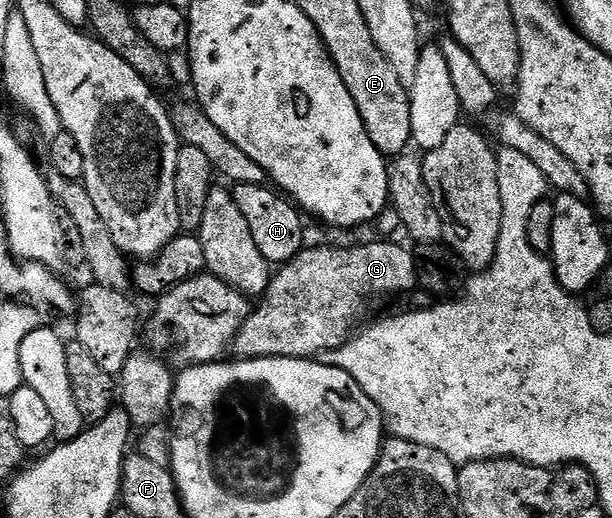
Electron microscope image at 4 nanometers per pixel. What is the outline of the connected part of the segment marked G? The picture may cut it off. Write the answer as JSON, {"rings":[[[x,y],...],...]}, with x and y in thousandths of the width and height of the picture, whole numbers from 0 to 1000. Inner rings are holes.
{"rings":[[[593,469],[588,477],[508,477],[490,485],[484,500],[475,500],[471,508],[461,510],[444,529],[443,546],[436,552],[436,560],[430,564],[426,575],[422,579],[420,591],[405,608],[404,616],[394,627],[394,635],[384,647],[381,664],[381,678],[392,693],[425,693],[430,685],[440,689],[466,689],[467,693],[515,693],[523,681],[529,678],[541,678],[547,670],[565,662],[569,654],[575,653],[577,641],[582,637],[580,622],[593,608],[593,591],[598,589],[605,577],[619,577],[624,569],[658,569],[663,562],[676,564],[681,554],[681,500],[676,490],[672,492],[652,469]]]}

